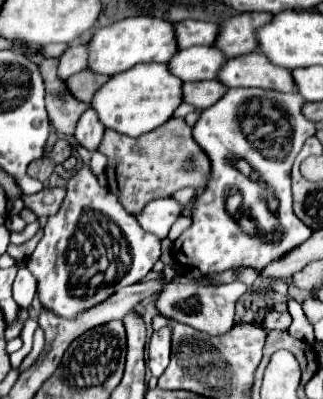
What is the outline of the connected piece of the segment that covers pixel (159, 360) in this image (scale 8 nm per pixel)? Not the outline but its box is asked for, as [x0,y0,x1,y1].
[149,327,171,377]

